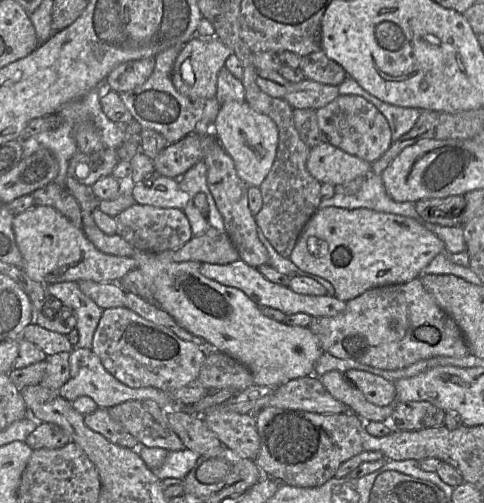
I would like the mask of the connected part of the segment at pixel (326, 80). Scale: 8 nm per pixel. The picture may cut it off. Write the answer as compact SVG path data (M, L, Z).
M322 49L302 57L299 68L305 79L326 85L339 86L347 78L343 67L329 59Z

